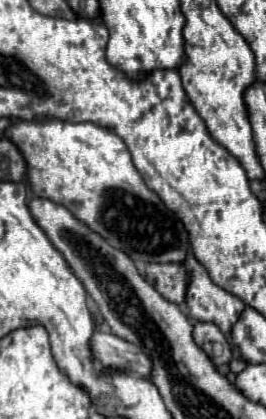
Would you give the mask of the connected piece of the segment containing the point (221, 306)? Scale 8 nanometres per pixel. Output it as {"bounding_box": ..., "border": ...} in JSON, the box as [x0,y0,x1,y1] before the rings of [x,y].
{"bounding_box":[184,257,246,335],"border":[[[188,257],[184,267],[192,273],[186,293],[190,315],[198,321],[212,321],[220,327],[224,335],[230,335],[234,323],[240,319],[246,305],[238,297],[214,285],[206,269],[194,257]]]}

